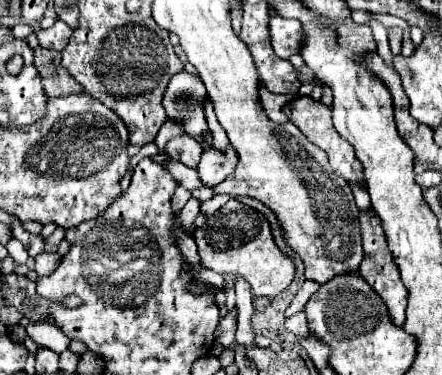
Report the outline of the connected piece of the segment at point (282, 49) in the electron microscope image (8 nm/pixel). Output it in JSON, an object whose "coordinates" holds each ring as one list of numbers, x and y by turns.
{"coordinates":[[272,17,270,19,270,39,274,53,280,59,288,59,290,55,300,51,300,39,302,39,302,25,296,23,296,19,284,19,284,17]]}

